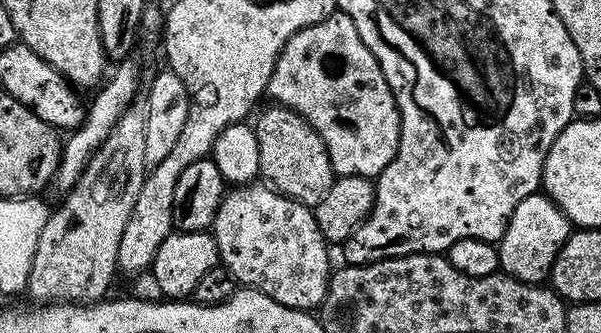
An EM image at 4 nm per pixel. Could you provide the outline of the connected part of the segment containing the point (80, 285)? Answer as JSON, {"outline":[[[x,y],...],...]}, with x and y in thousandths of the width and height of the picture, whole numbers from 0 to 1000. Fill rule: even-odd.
{"outline":[[[228,297],[218,318],[205,333],[195,375],[190,381],[178,417],[151,465],[148,486],[143,489],[141,511],[131,526],[130,544],[113,577],[106,583],[103,610],[97,628],[90,625],[83,637],[78,670],[65,706],[65,742],[58,742],[58,778],[52,790],[52,826],[48,829],[47,889],[57,892],[62,910],[153,910],[166,904],[176,889],[175,880],[188,856],[188,829],[196,829],[195,769],[198,766],[198,718],[205,718],[205,682],[211,682],[211,658],[218,658],[218,622],[225,622],[225,598],[231,598],[231,562],[238,562],[245,498],[238,477],[238,453],[245,441],[245,312],[240,300]]]}

